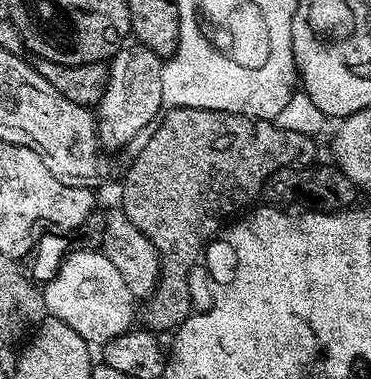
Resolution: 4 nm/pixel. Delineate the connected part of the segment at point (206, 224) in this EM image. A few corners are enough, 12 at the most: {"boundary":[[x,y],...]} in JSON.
{"boundary":[[172,108],[120,209],[158,251],[141,323],[191,315],[190,271],[312,137]]}

